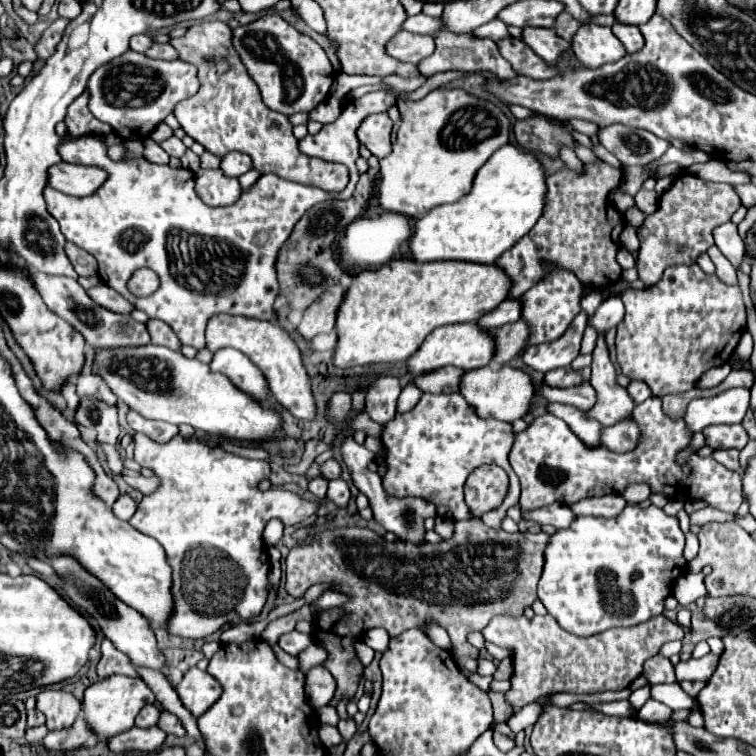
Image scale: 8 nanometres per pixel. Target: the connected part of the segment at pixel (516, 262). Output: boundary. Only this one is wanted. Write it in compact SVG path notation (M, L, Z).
M604 161L584 165L584 173L562 167L550 175L546 183L548 195L542 219L538 219L526 239L520 239L520 243L510 247L510 251L506 251L506 255L502 255L496 263L512 279L510 297L520 297L526 289L534 287L534 283L546 275L546 261L550 261L552 267L574 271L584 287L610 287L622 273L616 253L620 249L620 233L624 223L618 209L610 205L608 195L620 187L622 169L616 169Z

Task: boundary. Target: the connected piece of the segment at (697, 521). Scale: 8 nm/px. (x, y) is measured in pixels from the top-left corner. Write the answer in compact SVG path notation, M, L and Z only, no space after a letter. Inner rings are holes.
M706 507L706 509L690 515L690 523L694 523L694 525L706 525L710 521L724 523L724 521L734 521L734 519L736 519L736 515L728 515L728 513L722 513L718 509L712 509L712 507Z

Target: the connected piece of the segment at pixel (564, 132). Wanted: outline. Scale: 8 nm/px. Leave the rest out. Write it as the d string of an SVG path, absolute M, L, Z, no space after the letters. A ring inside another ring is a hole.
M538 113L534 119L516 121L514 133L522 147L526 147L530 151L542 151L546 155L558 155L560 145L568 145L568 147L576 145L572 135L568 133L568 129L552 125L548 121L548 117L538 115Z

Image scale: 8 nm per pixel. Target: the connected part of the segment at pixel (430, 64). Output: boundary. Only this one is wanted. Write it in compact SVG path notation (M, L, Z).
M440 31L436 35L436 51L434 55L422 59L422 63L418 63L418 71L426 77L440 73L440 71L448 71L448 69L462 69L462 71L478 71L478 69L486 69L496 73L502 79L514 79L518 77L518 73L510 67L510 63L498 53L498 47L494 41L490 39L478 39L472 33L466 35L456 35L456 33L448 33L448 31Z

